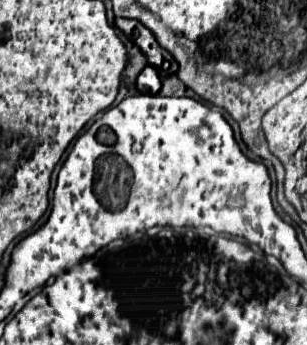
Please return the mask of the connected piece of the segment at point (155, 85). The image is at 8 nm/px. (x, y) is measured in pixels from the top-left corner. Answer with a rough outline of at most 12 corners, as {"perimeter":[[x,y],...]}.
{"perimeter":[[151,65],[137,77],[139,93],[157,95],[161,79]]}

